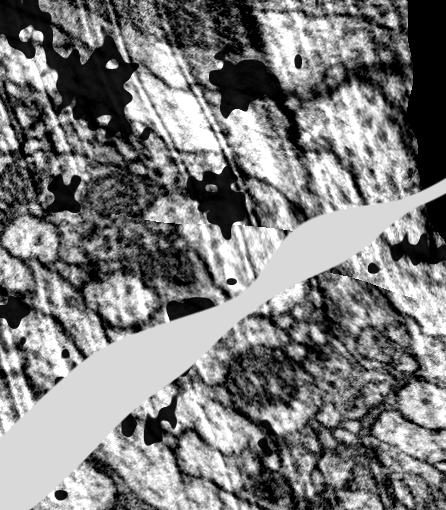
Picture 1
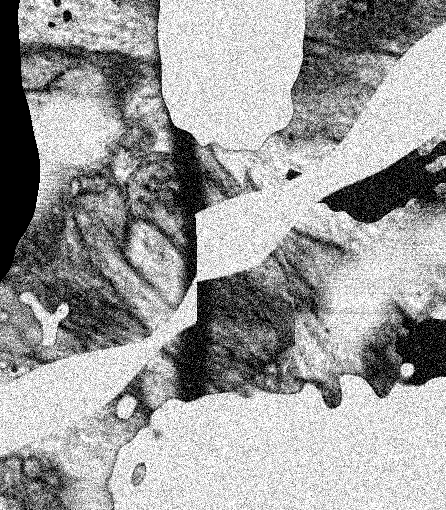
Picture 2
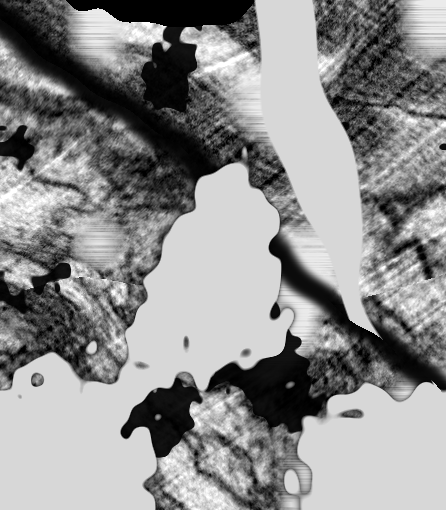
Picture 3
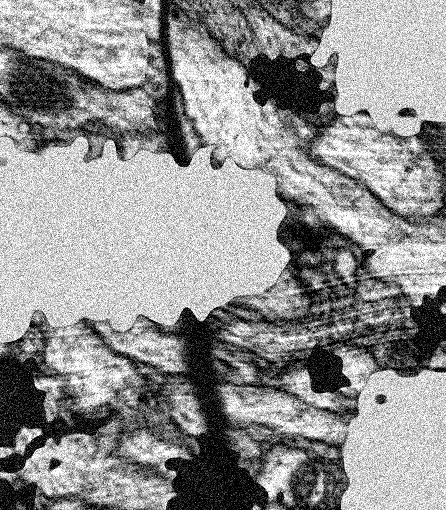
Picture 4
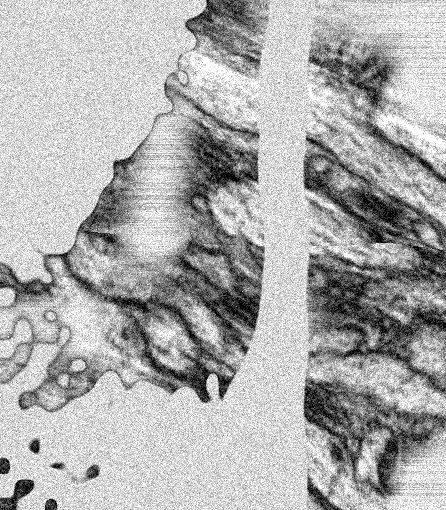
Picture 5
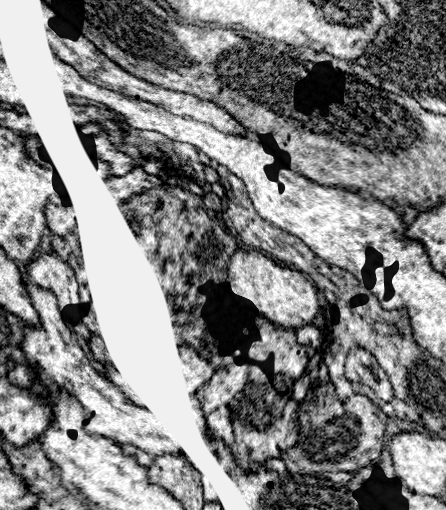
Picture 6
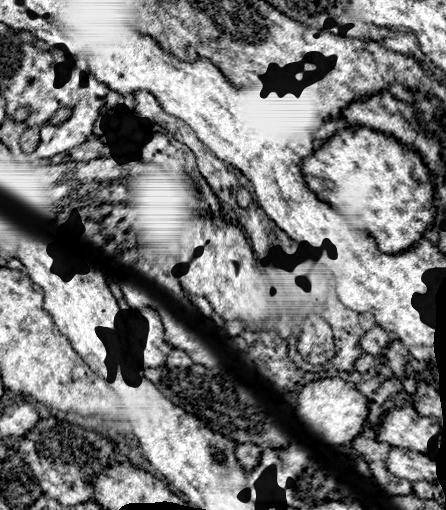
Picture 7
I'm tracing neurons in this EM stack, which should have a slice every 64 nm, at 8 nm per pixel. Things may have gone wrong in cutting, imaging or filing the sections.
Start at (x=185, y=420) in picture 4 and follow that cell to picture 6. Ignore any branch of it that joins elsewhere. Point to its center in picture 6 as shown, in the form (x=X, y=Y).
(x=178, y=475)

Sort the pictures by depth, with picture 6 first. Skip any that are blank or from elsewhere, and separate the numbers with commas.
6, 3, 1, 2, 7, 5, 4

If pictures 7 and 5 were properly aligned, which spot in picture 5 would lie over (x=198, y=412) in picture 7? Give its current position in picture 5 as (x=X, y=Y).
(x=317, y=416)

